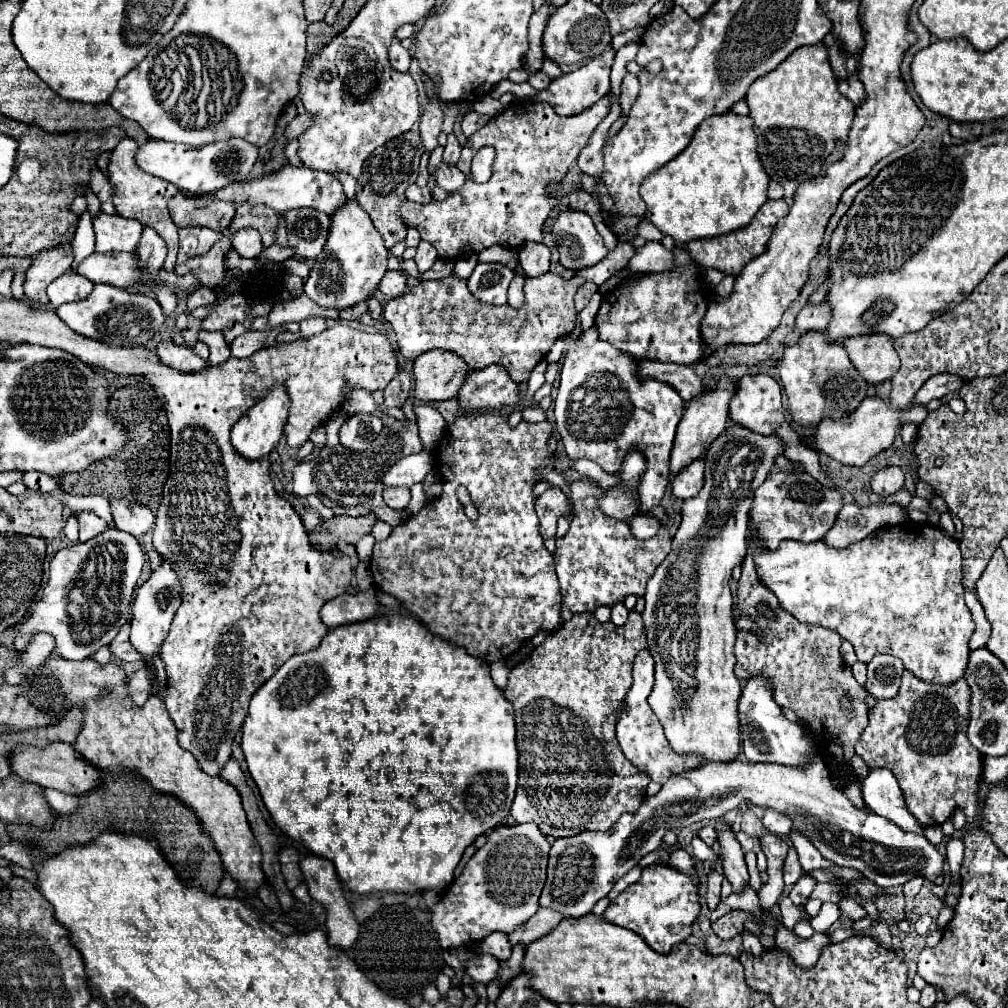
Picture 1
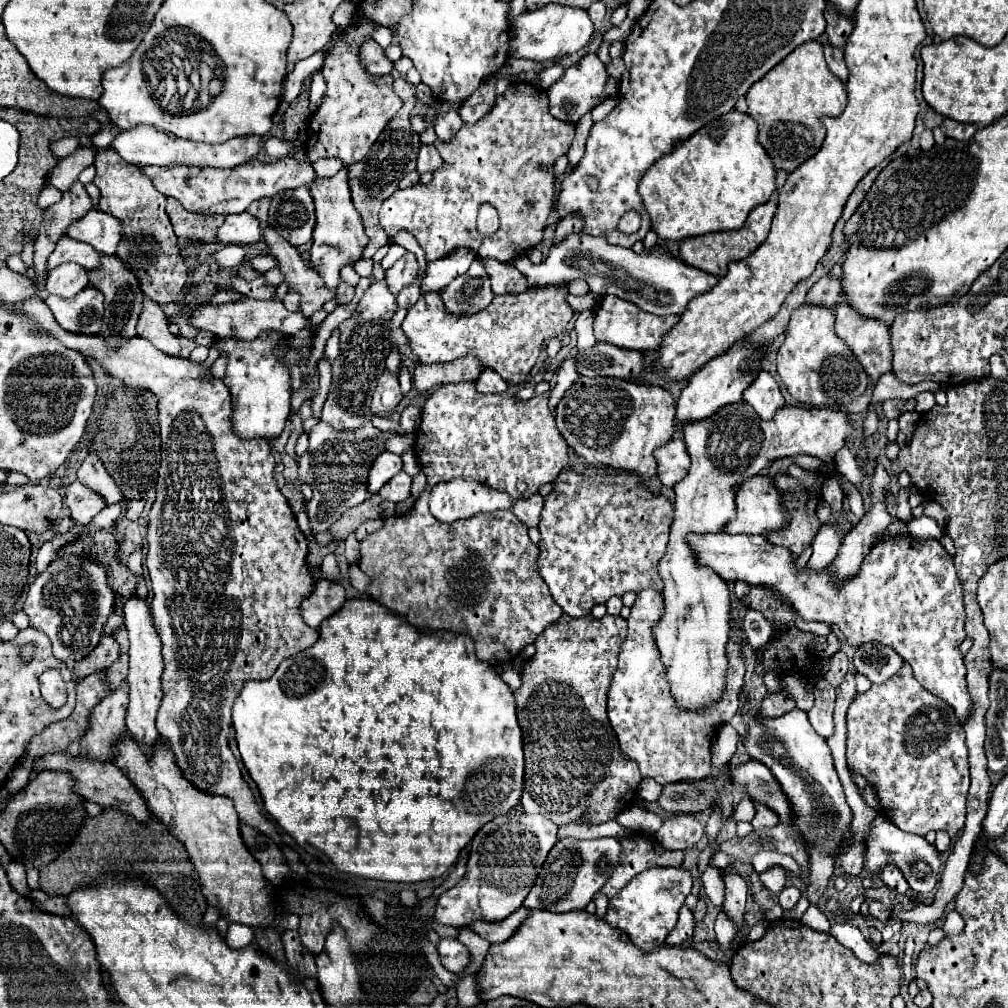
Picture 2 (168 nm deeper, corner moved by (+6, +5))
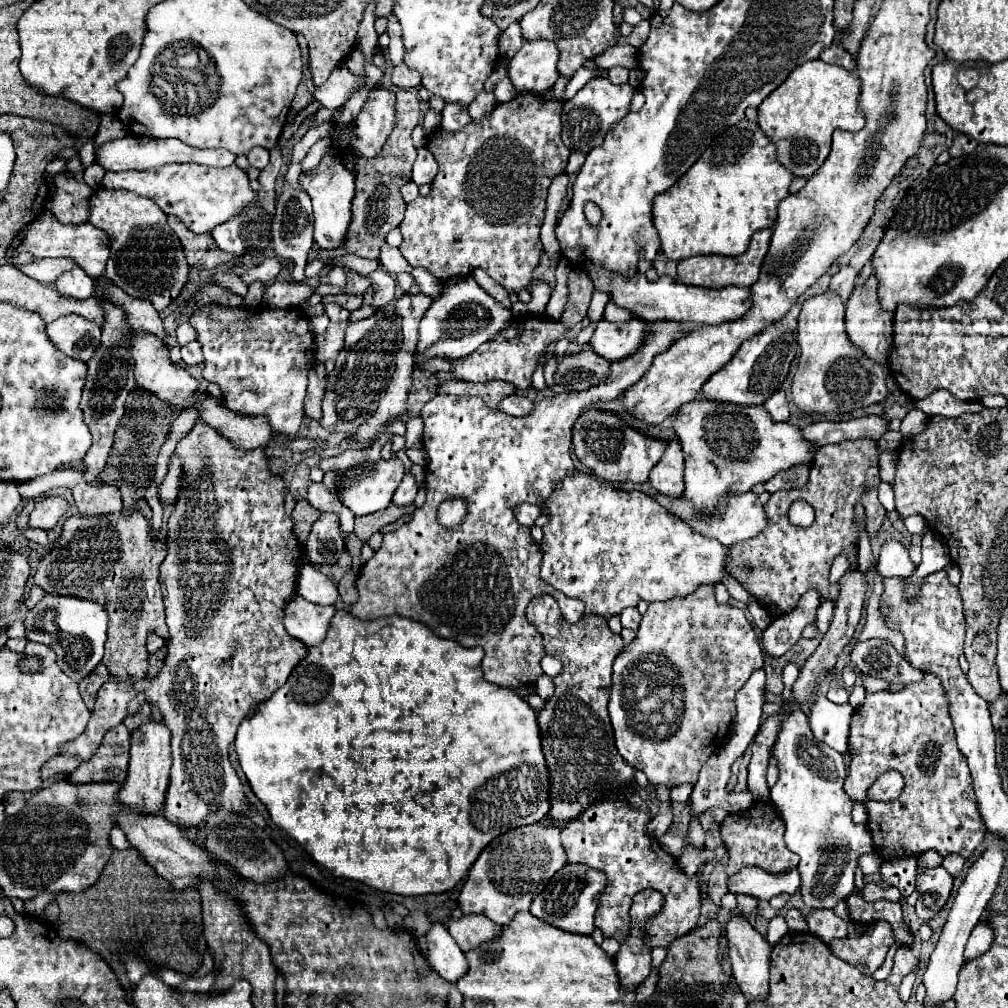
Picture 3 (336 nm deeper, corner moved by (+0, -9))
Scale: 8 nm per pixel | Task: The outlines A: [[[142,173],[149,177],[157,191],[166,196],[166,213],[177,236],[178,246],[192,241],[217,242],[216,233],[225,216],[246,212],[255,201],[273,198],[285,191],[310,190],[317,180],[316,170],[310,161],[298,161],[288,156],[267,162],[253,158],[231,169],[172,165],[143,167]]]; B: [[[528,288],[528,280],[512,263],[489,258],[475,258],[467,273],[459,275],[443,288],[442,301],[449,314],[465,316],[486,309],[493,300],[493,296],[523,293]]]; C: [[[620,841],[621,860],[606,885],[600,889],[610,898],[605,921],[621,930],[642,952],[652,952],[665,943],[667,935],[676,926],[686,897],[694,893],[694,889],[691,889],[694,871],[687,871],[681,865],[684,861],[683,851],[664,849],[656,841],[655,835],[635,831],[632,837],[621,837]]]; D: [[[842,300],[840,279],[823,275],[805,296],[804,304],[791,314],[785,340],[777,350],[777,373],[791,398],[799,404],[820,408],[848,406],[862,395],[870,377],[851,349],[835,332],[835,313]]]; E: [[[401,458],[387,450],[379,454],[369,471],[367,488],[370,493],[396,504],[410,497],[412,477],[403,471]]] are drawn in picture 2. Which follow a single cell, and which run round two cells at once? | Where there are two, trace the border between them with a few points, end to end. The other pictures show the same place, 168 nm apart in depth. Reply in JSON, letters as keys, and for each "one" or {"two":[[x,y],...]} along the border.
{"A":{"two":[[166,197],[173,196],[188,210],[193,212],[205,214],[220,213],[224,216]]},"B":{"two":[[480,258],[488,274],[489,284],[494,295]]},"C":{"two":[[681,866],[661,867],[655,865],[642,870],[610,898]]},"D":{"two":[[804,304],[812,303],[829,308],[833,312]]},"E":{"two":[[402,471],[393,476],[375,493]]}}

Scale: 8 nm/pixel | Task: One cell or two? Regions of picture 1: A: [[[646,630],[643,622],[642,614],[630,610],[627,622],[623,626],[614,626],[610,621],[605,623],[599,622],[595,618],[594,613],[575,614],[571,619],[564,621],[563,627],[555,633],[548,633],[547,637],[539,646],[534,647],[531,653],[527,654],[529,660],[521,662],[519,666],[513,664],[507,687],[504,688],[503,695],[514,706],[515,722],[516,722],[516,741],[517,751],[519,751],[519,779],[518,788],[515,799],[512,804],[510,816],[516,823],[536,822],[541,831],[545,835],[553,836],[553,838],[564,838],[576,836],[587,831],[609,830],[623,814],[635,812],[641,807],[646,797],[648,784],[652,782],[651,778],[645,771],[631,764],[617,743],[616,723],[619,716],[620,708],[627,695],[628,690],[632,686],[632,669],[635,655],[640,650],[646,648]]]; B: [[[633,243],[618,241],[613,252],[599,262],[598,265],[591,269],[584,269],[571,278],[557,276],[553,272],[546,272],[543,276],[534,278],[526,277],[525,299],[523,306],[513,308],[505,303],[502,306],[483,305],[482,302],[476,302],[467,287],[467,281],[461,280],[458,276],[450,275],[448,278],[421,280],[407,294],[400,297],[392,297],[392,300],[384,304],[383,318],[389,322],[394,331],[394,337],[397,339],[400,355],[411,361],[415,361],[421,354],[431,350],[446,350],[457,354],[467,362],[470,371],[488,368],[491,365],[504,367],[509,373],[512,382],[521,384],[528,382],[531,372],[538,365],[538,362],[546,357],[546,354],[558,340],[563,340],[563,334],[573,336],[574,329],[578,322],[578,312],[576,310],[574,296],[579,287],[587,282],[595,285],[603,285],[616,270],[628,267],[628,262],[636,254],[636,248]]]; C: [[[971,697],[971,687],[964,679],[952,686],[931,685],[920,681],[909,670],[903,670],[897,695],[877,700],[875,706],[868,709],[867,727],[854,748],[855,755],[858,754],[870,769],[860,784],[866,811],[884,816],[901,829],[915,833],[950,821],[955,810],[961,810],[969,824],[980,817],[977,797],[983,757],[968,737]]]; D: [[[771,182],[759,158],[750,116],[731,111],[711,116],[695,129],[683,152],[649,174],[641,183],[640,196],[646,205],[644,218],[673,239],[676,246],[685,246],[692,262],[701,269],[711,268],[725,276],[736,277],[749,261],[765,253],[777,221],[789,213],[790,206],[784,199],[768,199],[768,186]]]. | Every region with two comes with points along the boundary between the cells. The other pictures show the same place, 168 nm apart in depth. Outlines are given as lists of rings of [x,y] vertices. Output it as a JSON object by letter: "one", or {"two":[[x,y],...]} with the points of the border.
{"A":"one","B":"one","C":{"two":[[870,770],[885,768],[894,776],[902,793],[905,808],[923,829]]},"D":{"two":[[767,198],[747,225],[717,236],[691,239],[685,246]]}}

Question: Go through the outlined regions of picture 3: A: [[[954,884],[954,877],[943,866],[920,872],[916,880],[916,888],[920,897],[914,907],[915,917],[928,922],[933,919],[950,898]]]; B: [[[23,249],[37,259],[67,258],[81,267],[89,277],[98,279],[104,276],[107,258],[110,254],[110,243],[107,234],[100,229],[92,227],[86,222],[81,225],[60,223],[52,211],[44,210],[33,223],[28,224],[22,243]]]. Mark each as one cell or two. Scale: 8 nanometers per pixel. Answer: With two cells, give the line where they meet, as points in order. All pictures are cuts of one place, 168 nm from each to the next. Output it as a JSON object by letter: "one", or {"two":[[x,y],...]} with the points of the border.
{"A":"one","B":"one"}

